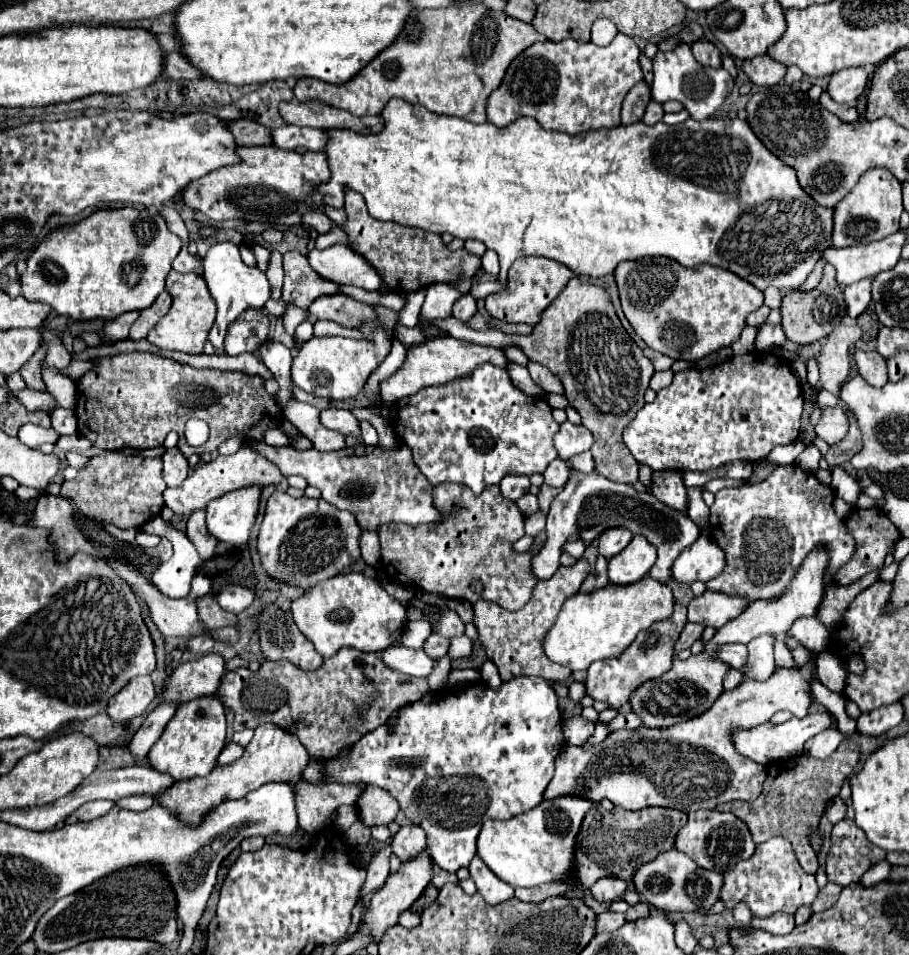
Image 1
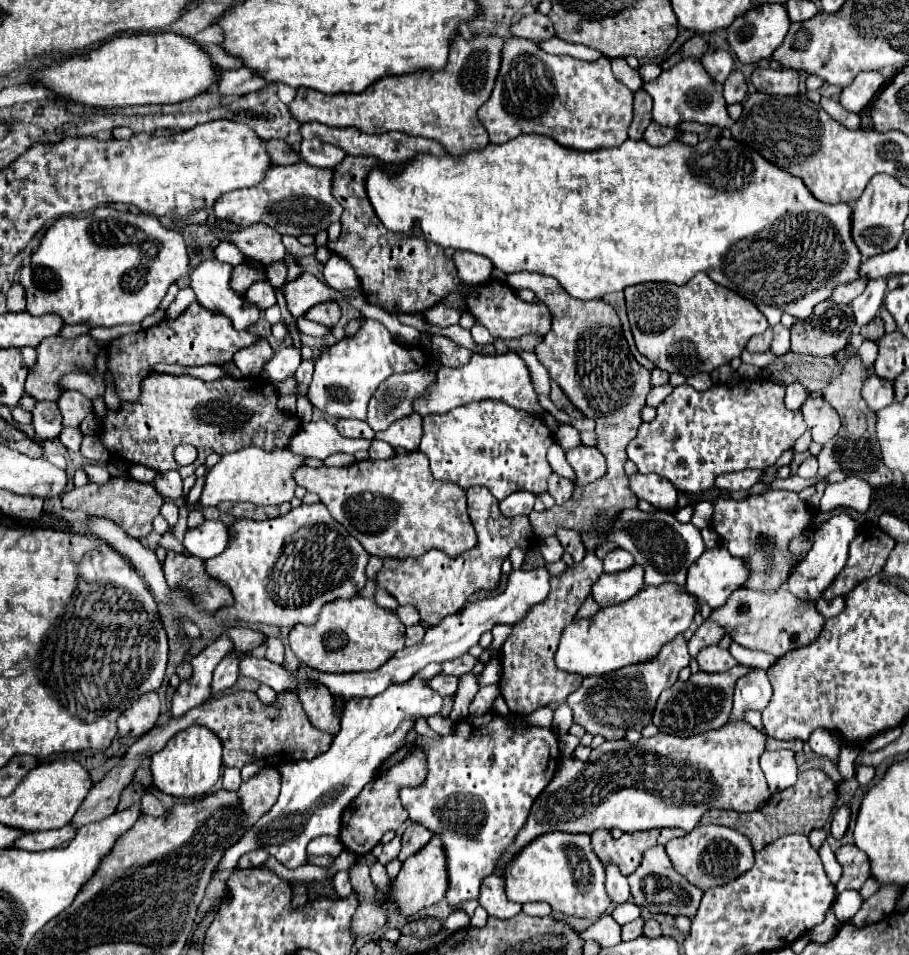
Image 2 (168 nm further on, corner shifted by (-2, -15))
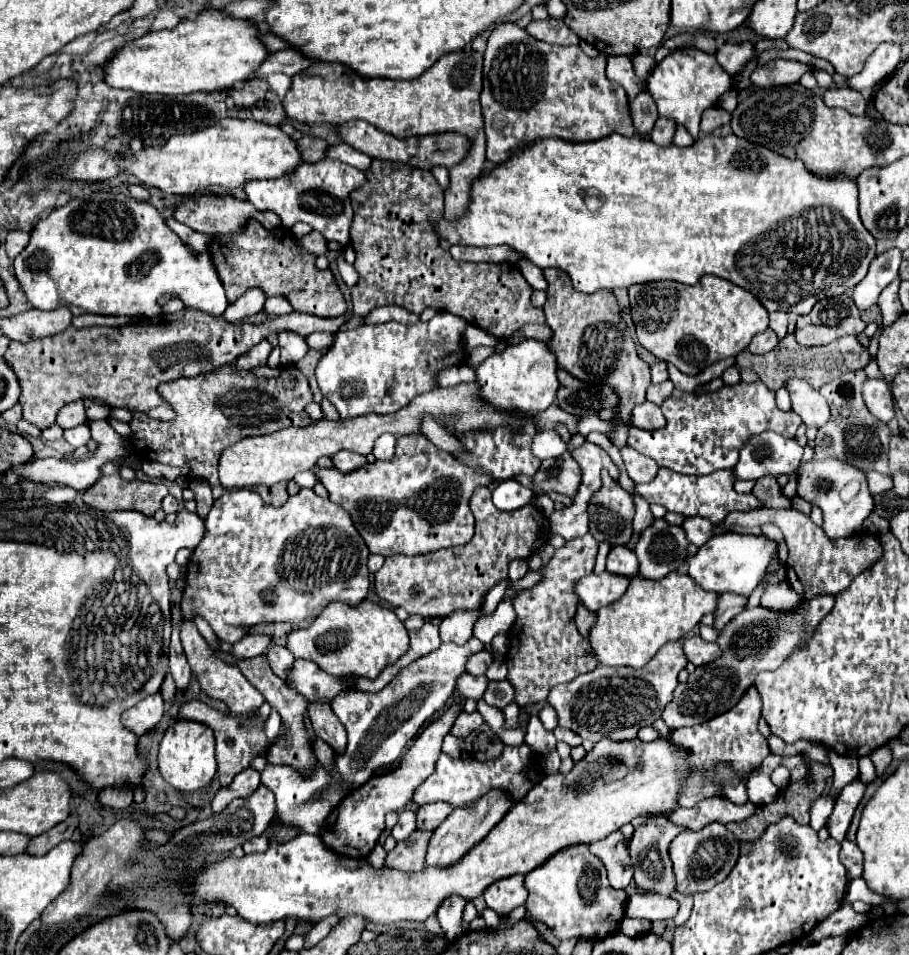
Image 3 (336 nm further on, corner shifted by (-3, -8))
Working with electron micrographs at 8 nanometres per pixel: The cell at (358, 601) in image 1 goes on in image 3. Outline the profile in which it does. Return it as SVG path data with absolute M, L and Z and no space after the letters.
M364 599L356 607L350 607L342 601L330 603L308 629L292 631L286 647L296 659L314 661L330 675L356 675L374 679L384 667L396 663L406 653L410 639L404 623L394 611Z

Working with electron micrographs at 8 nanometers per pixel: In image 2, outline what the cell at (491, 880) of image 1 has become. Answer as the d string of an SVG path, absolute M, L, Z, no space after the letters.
M491 874L491 876L487 876L487 878L481 882L479 904L487 910L489 916L495 916L495 918L501 918L501 920L513 918L515 914L521 912L521 904L511 902L511 900L505 896L503 878L497 876L497 874Z

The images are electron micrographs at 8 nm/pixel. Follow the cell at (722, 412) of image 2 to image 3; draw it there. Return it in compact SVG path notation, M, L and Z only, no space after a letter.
M758 381L752 385L736 383L726 385L720 391L694 395L674 389L662 403L666 427L658 431L630 429L628 445L638 453L652 457L660 467L672 469L682 475L708 475L718 469L732 469L738 463L738 451L750 435L762 431L776 431L784 437L796 437L796 429L802 419L794 411L780 411L774 403L774 393Z

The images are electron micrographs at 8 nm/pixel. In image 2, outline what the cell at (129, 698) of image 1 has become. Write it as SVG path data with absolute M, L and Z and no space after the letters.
M157 692L141 694L119 718L117 728L121 736L143 736L147 734L159 718L159 696Z

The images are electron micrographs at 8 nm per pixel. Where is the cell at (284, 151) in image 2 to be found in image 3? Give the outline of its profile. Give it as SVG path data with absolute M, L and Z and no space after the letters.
M304 137L298 141L298 147L308 163L316 163L316 161L326 159L326 151L330 143L324 139L316 139L316 137Z

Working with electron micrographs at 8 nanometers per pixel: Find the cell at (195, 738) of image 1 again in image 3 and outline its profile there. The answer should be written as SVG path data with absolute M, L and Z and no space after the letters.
M176 721L172 727L166 729L160 751L158 751L158 767L164 777L174 789L178 791L198 791L206 787L216 775L216 759L214 759L214 731L208 725L196 721Z

